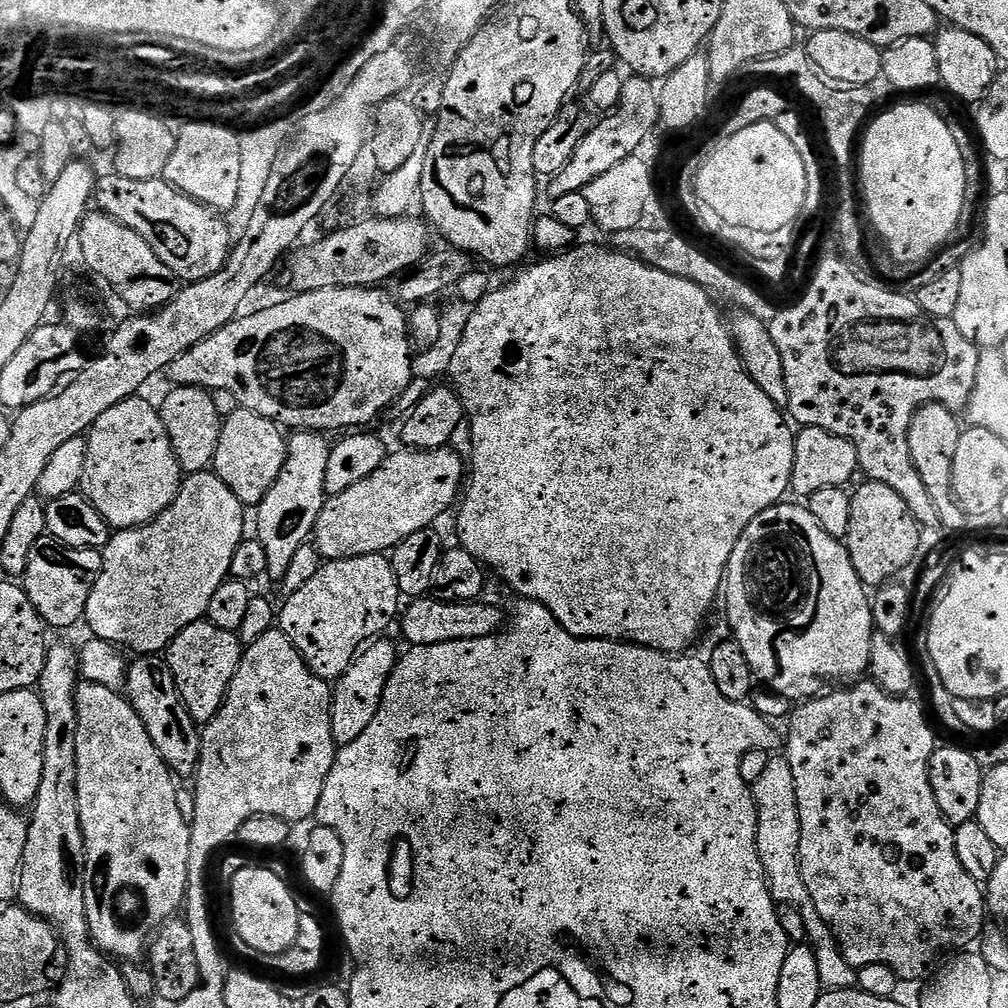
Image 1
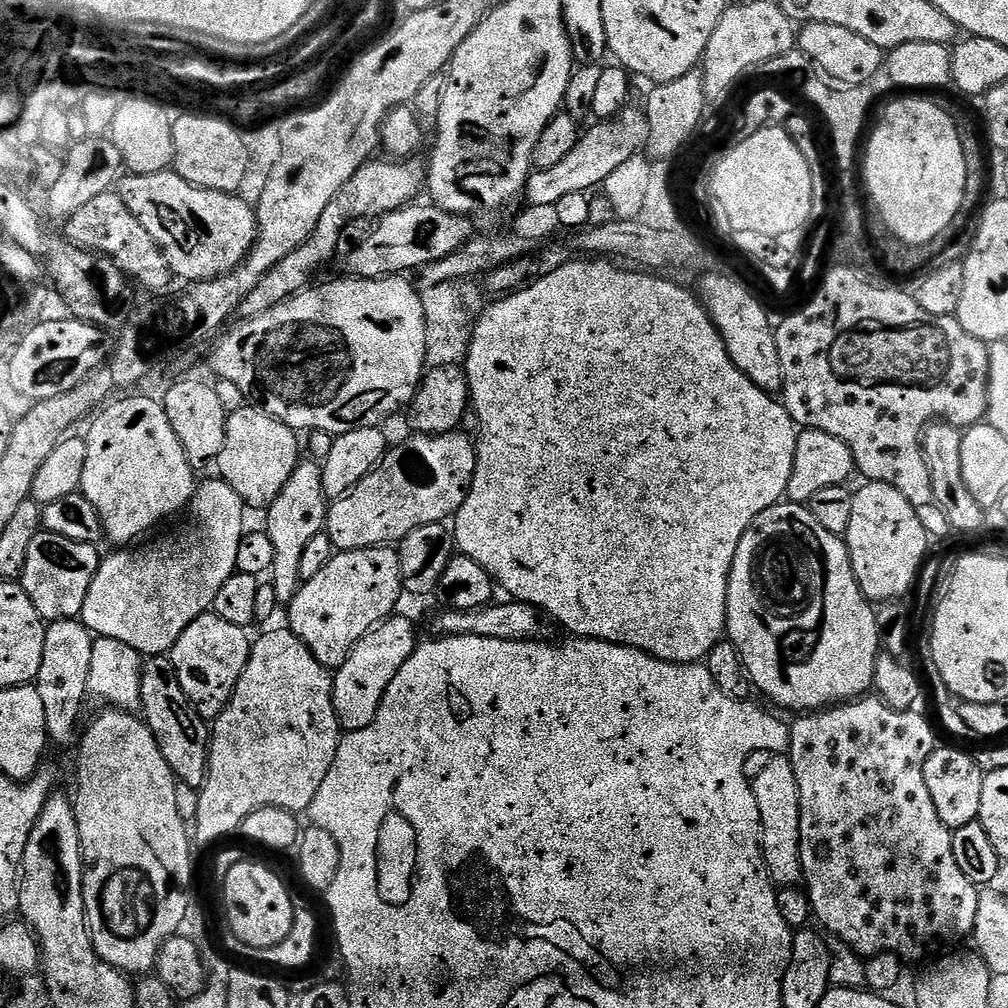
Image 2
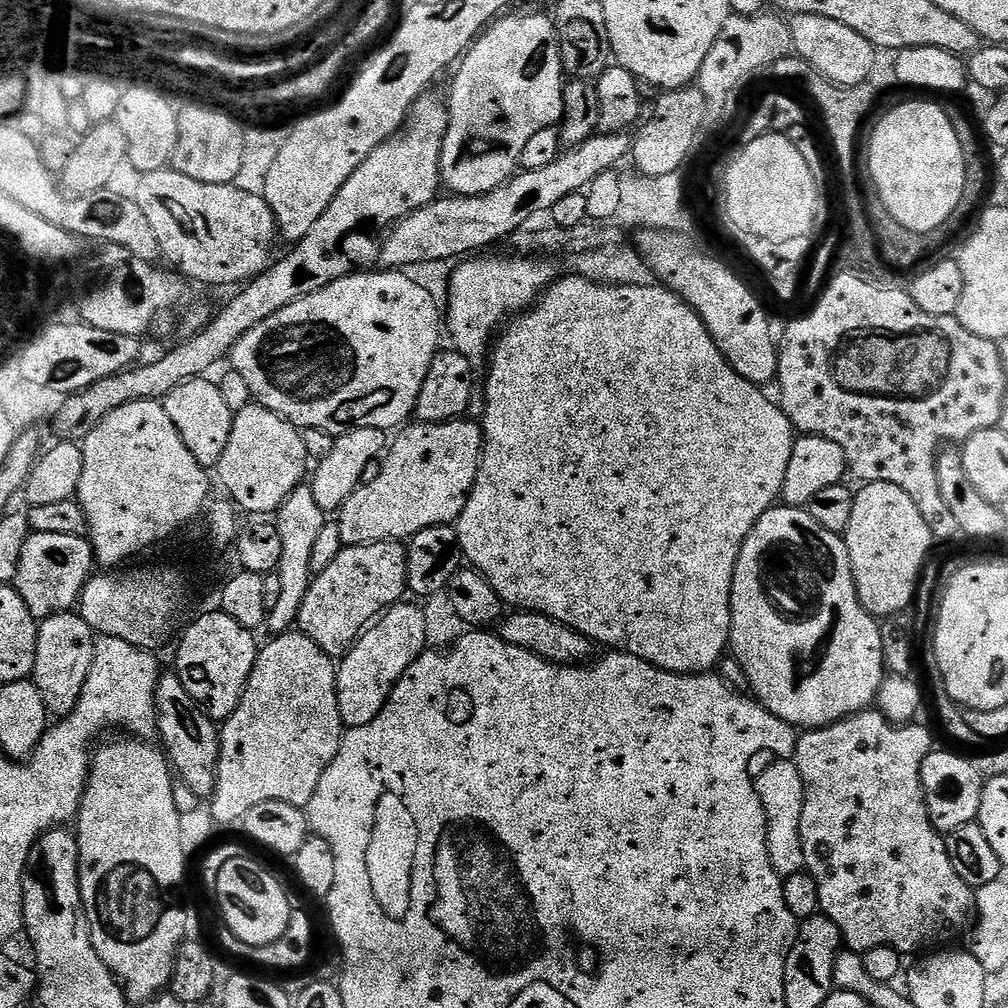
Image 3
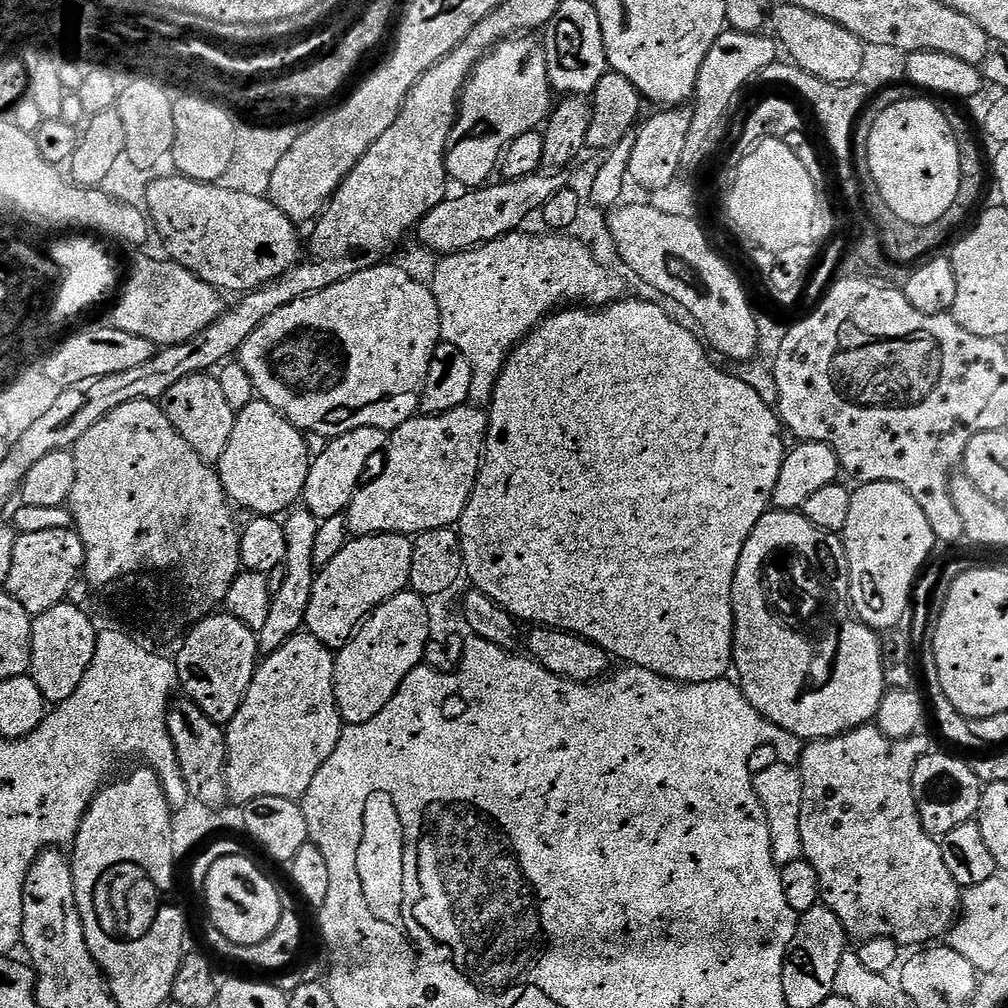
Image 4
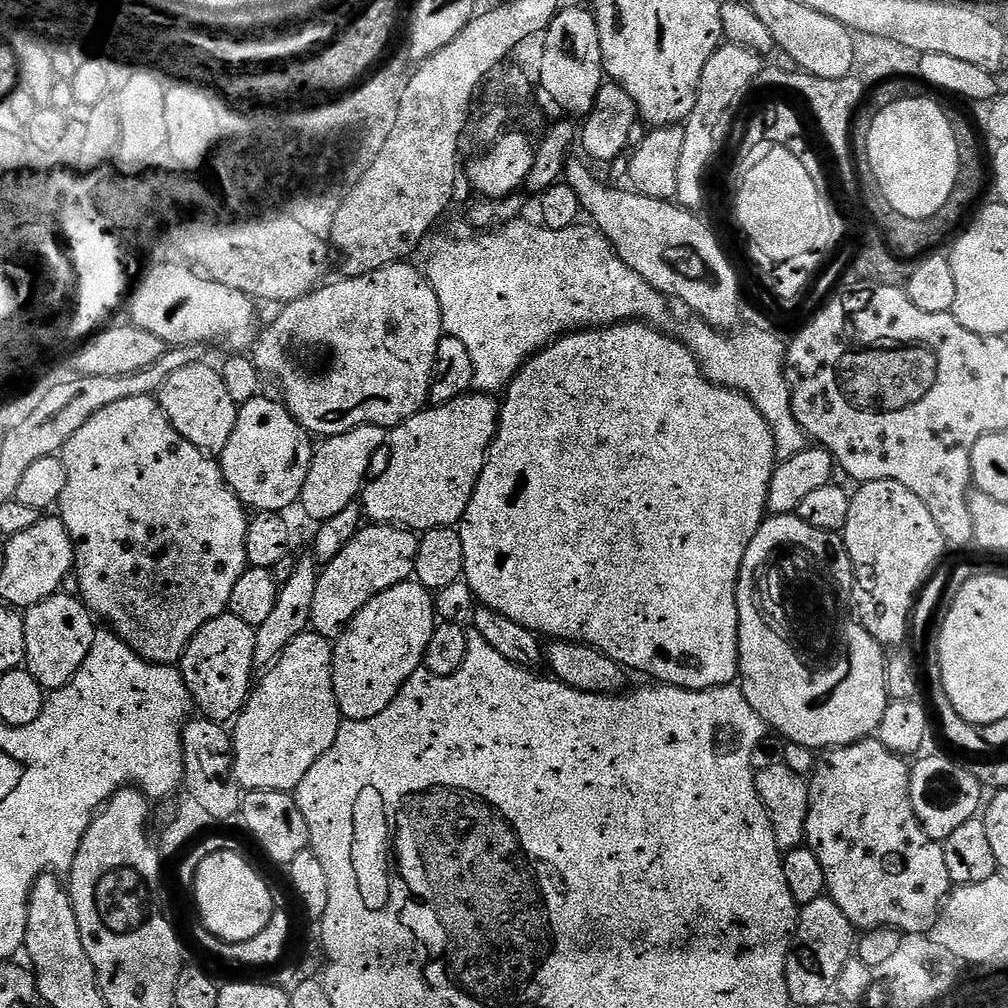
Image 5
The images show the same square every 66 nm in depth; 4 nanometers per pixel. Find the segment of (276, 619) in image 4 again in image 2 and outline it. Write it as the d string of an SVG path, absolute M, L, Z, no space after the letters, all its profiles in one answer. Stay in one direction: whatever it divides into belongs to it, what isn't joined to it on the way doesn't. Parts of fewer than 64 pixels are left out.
M307 460L296 465L294 474L290 474L290 482L282 486L278 498L274 498L274 502L266 509L268 515L266 531L270 542L274 542L274 566L270 573L270 581L272 580L276 600L281 606L291 604L296 597L296 591L302 583L300 578L302 554L305 553L310 538L325 531L328 522L330 500L324 495L323 467L317 461L315 464L314 461Z

